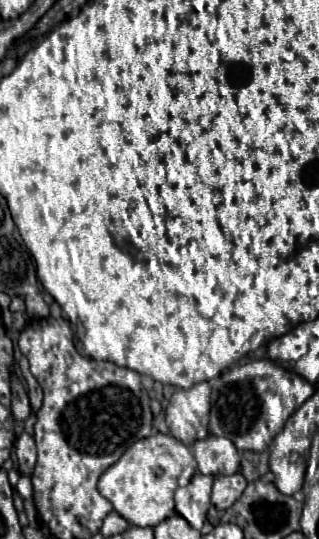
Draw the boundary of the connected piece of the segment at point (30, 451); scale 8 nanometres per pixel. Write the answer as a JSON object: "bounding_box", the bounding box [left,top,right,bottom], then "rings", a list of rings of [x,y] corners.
{"bounding_box":[16,432,36,474],"rings":[[[22,432],[16,440],[16,456],[18,456],[18,464],[20,464],[20,472],[30,474],[34,464],[36,464],[36,444],[34,438],[26,432]]]}

